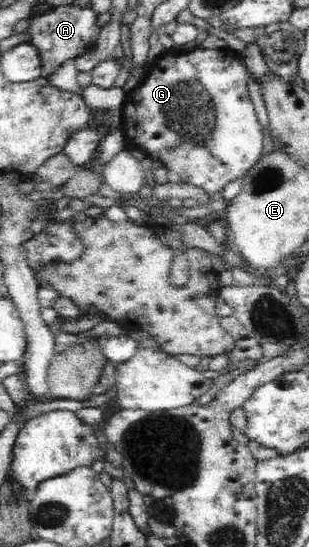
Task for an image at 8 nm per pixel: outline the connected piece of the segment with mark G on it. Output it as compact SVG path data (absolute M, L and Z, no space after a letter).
M194 47L187 51L171 51L167 50L164 57L160 57L154 65L149 65L148 71L141 75L141 80L134 90L128 92L127 101L121 109L121 126L120 129L130 141L142 149L149 159L159 160L172 173L180 176L184 183L194 185L196 188L201 188L206 194L219 193L224 190L230 181L236 181L238 177L242 177L250 169L263 154L262 139L264 132L262 124L257 118L253 101L250 99L247 79L250 75L244 61L241 60L241 52L225 47L222 49L208 49L202 47Z

